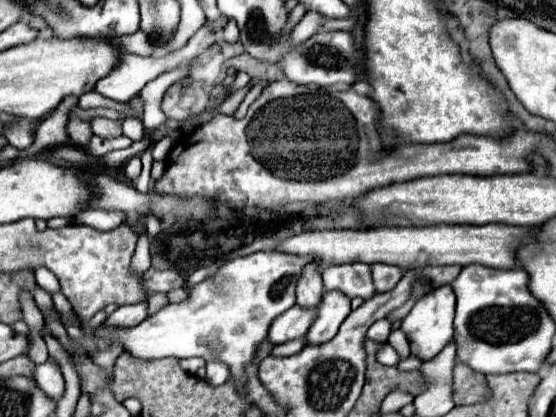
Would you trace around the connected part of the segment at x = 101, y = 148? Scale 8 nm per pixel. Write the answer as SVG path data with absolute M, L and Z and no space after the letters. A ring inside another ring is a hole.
M92 136L92 138L90 138L90 144L86 144L82 150L84 150L86 154L90 154L90 156L100 158L100 156L104 156L104 154L110 152L110 150L128 148L130 144L132 144L132 140L126 138L126 136L118 136L118 138L112 138L112 140L102 140L102 138L98 138L98 136Z

